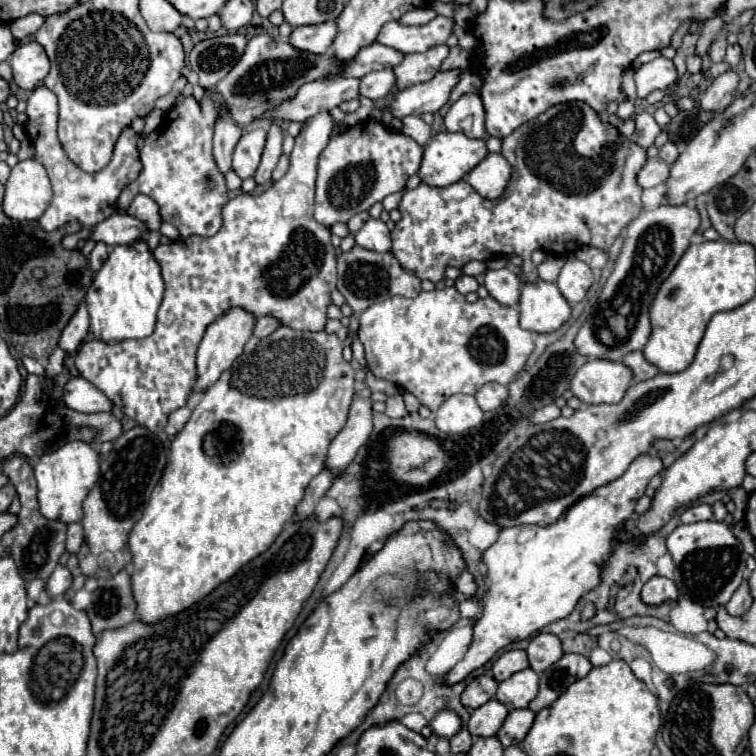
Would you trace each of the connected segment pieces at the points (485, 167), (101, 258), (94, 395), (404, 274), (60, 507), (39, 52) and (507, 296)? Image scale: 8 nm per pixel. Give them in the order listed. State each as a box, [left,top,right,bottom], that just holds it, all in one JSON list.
[[466,153,512,199],[88,243,108,273],[64,377,112,413],[338,245,420,313],[34,441,100,523],[10,41,48,91],[484,269,520,307]]

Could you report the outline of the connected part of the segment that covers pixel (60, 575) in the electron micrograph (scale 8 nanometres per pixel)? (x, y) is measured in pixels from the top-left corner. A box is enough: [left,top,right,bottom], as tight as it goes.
[46,565,72,597]

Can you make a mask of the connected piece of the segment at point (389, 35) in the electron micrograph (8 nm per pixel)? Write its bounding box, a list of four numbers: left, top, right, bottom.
[376,17,452,55]

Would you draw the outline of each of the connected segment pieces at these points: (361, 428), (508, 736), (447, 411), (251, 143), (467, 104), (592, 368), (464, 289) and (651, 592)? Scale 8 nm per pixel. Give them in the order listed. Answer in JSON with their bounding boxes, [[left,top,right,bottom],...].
[[326,393,372,473],[498,709,534,747],[436,395,482,433],[232,127,266,177],[444,93,484,139],[570,359,632,403],[454,275,478,295],[642,575,678,605]]

